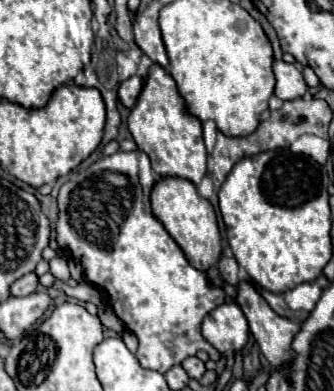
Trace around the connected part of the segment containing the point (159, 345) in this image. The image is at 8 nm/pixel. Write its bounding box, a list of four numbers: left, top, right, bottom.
[57,149,225,373]

